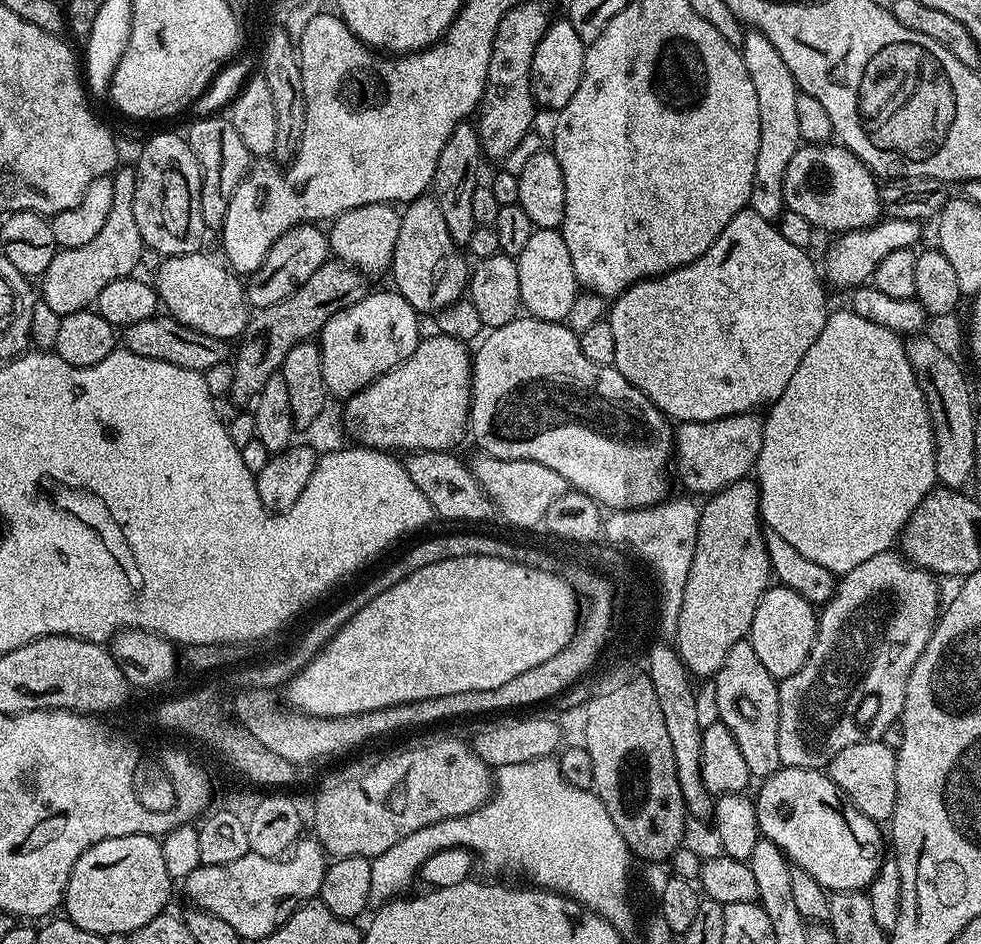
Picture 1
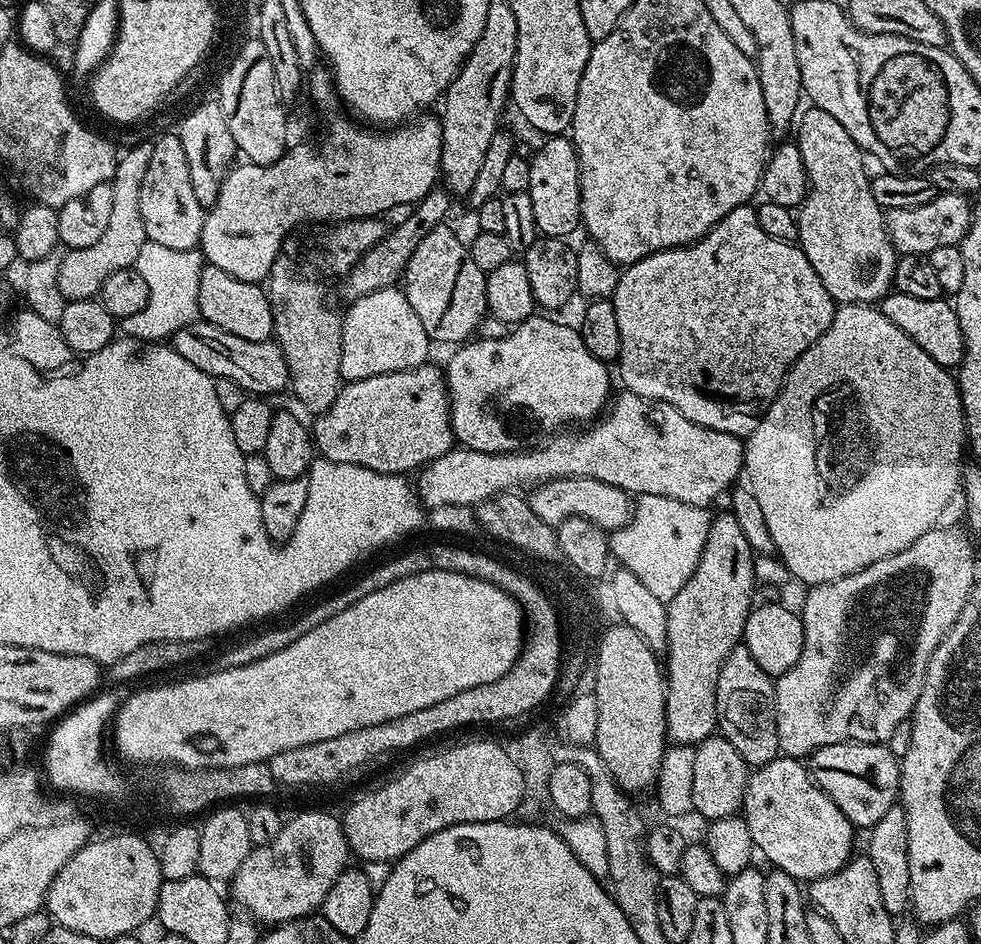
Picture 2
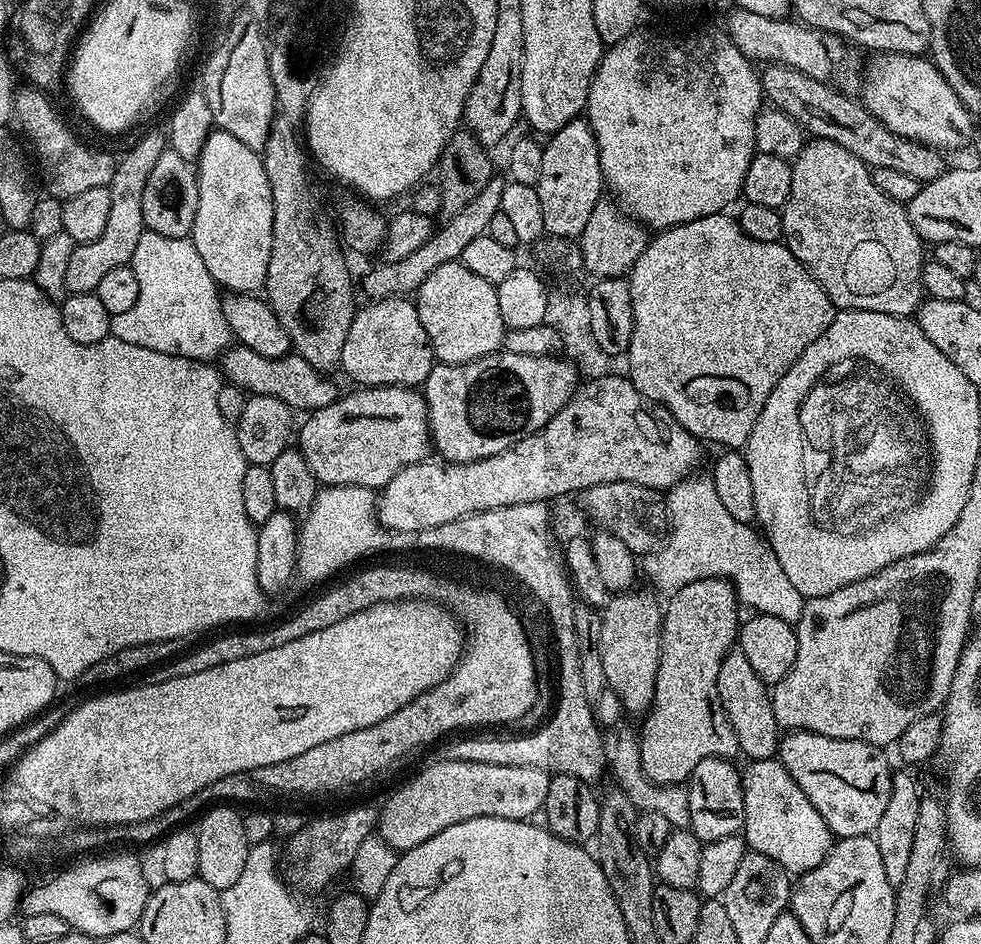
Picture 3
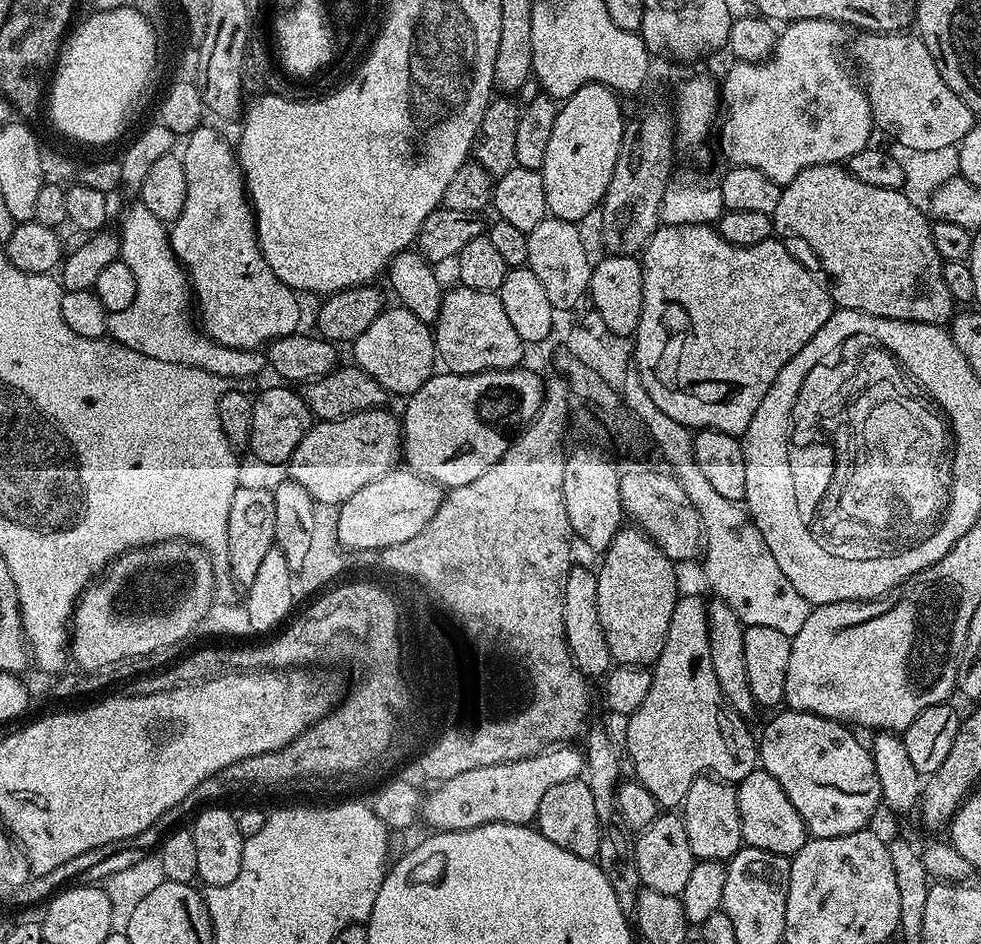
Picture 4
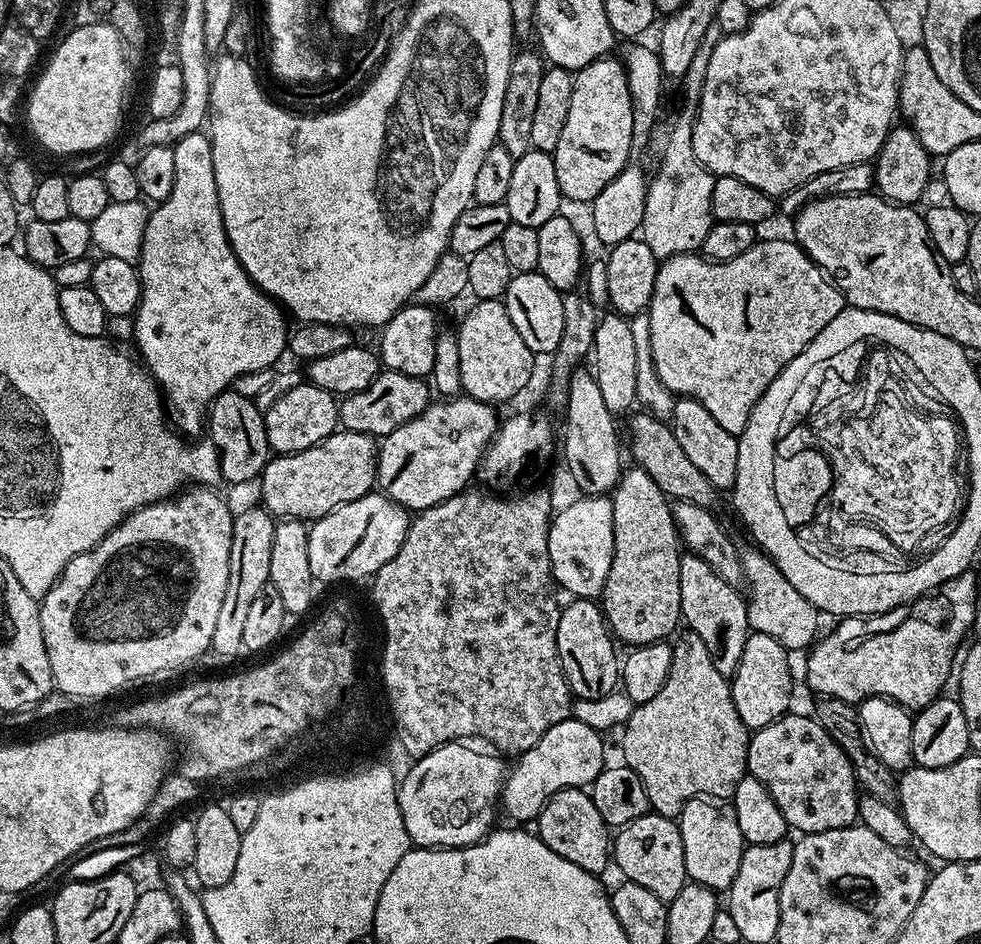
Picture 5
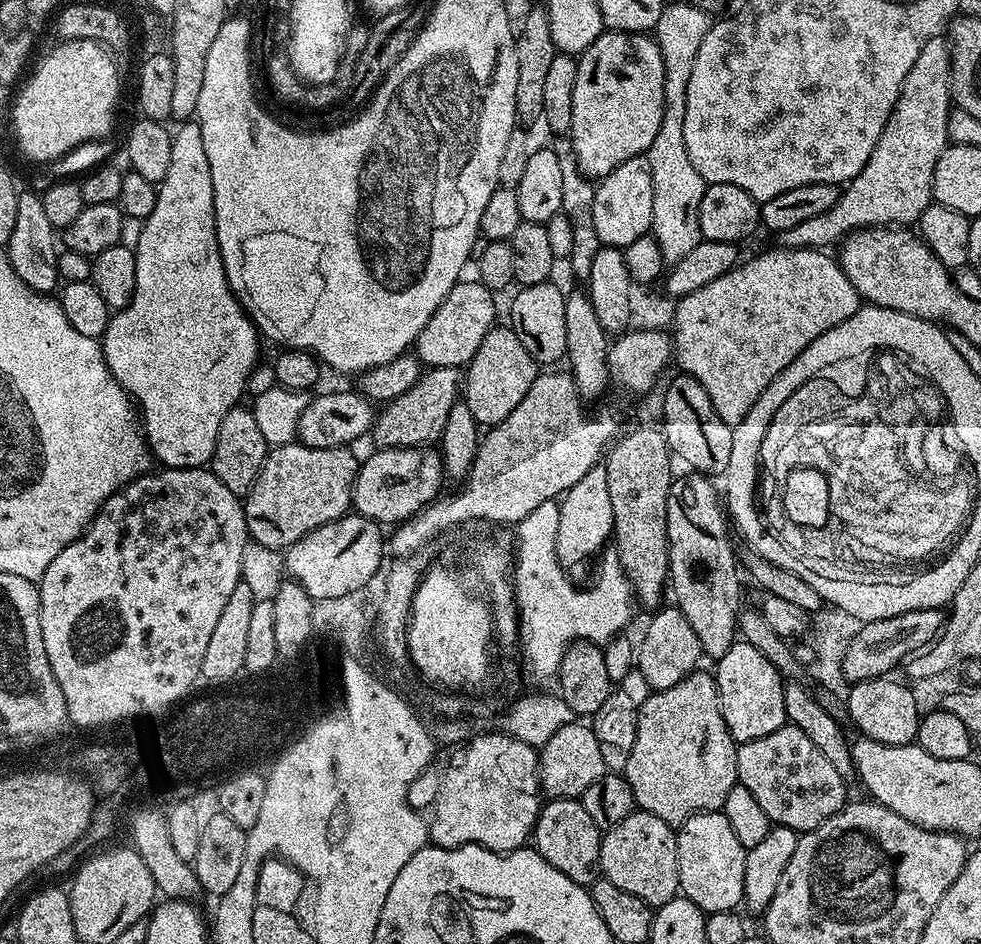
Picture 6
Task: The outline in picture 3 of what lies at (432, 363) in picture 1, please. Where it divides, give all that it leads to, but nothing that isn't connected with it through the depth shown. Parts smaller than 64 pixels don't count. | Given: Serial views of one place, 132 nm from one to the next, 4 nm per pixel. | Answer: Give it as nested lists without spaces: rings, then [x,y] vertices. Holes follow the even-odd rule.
[[[385,384],[382,388],[357,387],[349,396],[337,395],[330,406],[317,408],[307,417],[304,425],[299,425],[298,451],[306,458],[306,466],[314,474],[320,486],[362,486],[379,490],[385,488],[406,466],[421,463],[430,452],[428,434],[428,407],[423,391],[416,388],[400,388],[397,384]]]

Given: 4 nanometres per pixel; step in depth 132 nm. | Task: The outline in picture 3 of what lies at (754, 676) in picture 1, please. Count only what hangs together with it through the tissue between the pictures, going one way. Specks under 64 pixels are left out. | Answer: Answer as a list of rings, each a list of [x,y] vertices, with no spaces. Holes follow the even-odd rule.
[[[733,646],[726,658],[722,658],[722,666],[718,666],[718,698],[734,730],[734,738],[738,738],[740,752],[748,755],[749,761],[773,759],[780,747],[782,729],[774,718],[772,694],[769,685],[754,674],[754,666],[750,666],[739,646]]]

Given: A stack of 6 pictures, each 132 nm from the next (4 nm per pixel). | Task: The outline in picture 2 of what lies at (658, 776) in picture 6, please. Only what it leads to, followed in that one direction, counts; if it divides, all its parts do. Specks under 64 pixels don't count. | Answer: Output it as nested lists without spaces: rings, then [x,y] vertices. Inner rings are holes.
[[[730,514],[717,515],[708,531],[708,541],[696,572],[686,586],[668,604],[668,646],[666,657],[666,722],[668,738],[673,745],[698,745],[717,731],[716,683],[724,660],[741,643],[748,613],[754,607],[752,591],[758,588],[754,553],[742,534],[738,522]]]

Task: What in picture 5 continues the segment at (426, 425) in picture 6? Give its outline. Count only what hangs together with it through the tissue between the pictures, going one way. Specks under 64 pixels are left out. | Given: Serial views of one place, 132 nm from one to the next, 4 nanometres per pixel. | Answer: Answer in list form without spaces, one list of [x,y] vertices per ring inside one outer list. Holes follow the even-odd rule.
[[[382,370],[366,390],[358,390],[356,394],[350,394],[339,401],[340,406],[340,424],[349,432],[361,432],[373,438],[383,438],[389,436],[398,426],[410,422],[418,414],[422,414],[429,406],[430,384],[427,379],[419,376],[407,376],[401,372],[389,372]]]

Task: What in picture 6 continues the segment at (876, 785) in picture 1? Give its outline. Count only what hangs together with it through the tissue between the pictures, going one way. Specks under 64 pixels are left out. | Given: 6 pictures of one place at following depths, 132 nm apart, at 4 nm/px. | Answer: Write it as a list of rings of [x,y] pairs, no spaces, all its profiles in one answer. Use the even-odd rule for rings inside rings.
[[[789,722],[774,730],[774,734],[766,734],[766,738],[754,738],[737,747],[736,779],[754,794],[758,806],[766,810],[773,825],[781,824],[798,834],[814,830],[826,822],[826,818],[844,807],[849,799],[849,789],[830,766],[829,759],[802,730]]]

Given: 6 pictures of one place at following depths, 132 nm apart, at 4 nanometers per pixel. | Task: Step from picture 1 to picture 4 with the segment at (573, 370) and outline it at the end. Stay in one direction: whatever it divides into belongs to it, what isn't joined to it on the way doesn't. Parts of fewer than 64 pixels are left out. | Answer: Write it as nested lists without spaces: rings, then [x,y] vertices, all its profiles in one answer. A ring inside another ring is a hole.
[[[527,367],[507,368],[506,370],[490,370],[489,372],[479,372],[478,374],[470,374],[463,376],[457,372],[441,371],[439,374],[432,375],[425,384],[420,387],[417,392],[407,397],[404,408],[404,416],[402,415],[402,460],[411,472],[418,473],[422,478],[433,480],[445,490],[451,490],[458,486],[466,486],[466,482],[474,482],[474,478],[479,478],[481,474],[486,474],[486,470],[490,470],[490,466],[494,466],[494,462],[498,462],[498,458],[502,458],[502,454],[506,454],[506,450],[511,446],[513,440],[527,428],[528,423],[538,414],[538,410],[544,401],[544,380],[536,372],[527,372]]]

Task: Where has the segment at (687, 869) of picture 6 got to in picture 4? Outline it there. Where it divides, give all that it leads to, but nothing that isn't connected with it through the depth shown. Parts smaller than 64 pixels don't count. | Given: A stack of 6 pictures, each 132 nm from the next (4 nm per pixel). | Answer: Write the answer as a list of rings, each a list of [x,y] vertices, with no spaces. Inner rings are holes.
[[[708,774],[699,776],[690,790],[686,790],[682,819],[686,826],[686,838],[690,838],[690,850],[697,860],[727,862],[742,847],[738,798],[736,788],[731,783],[717,780]]]

